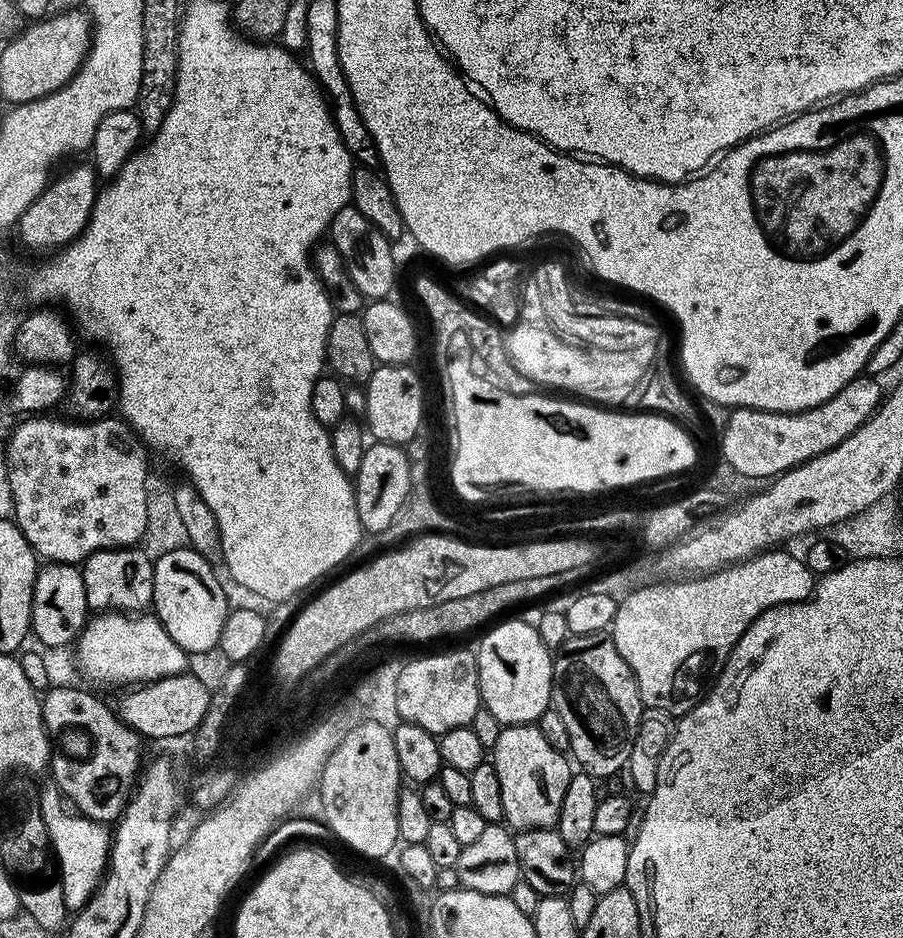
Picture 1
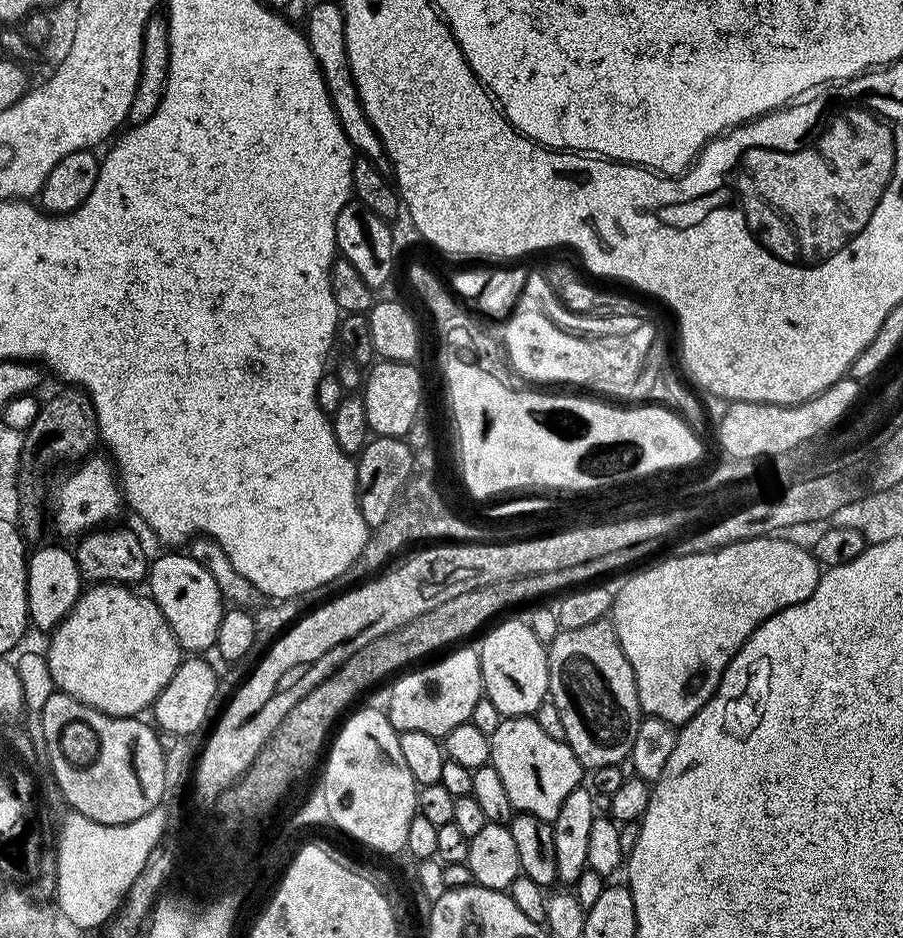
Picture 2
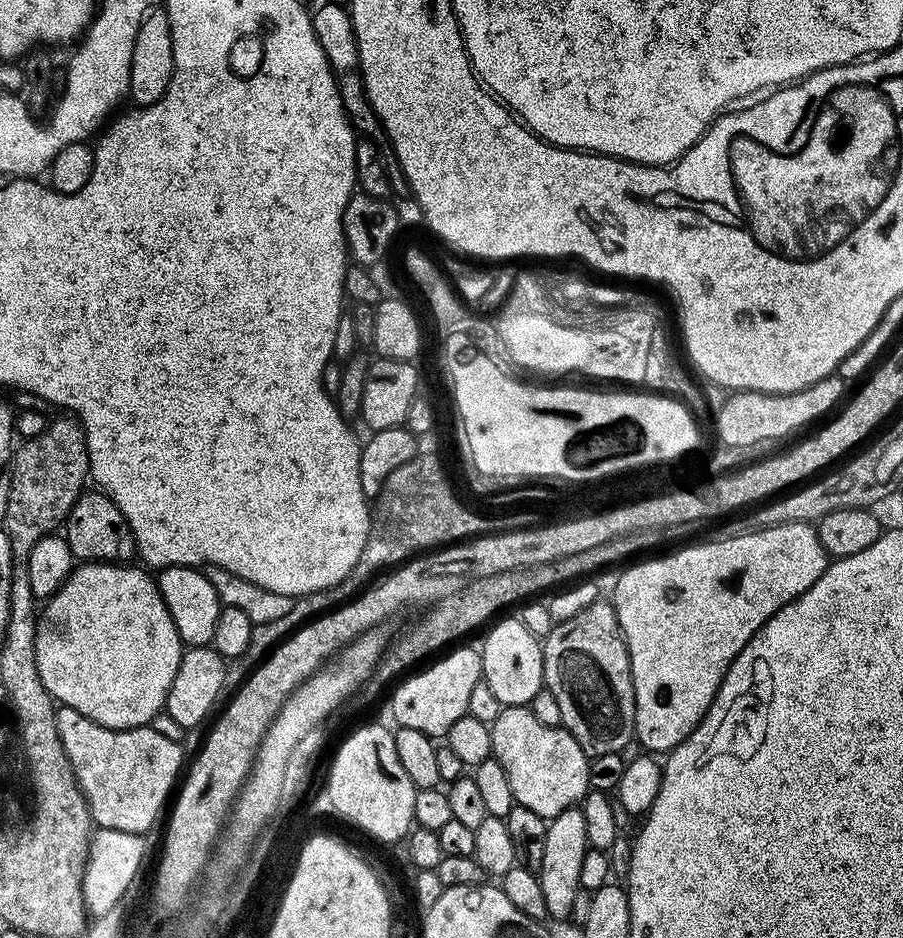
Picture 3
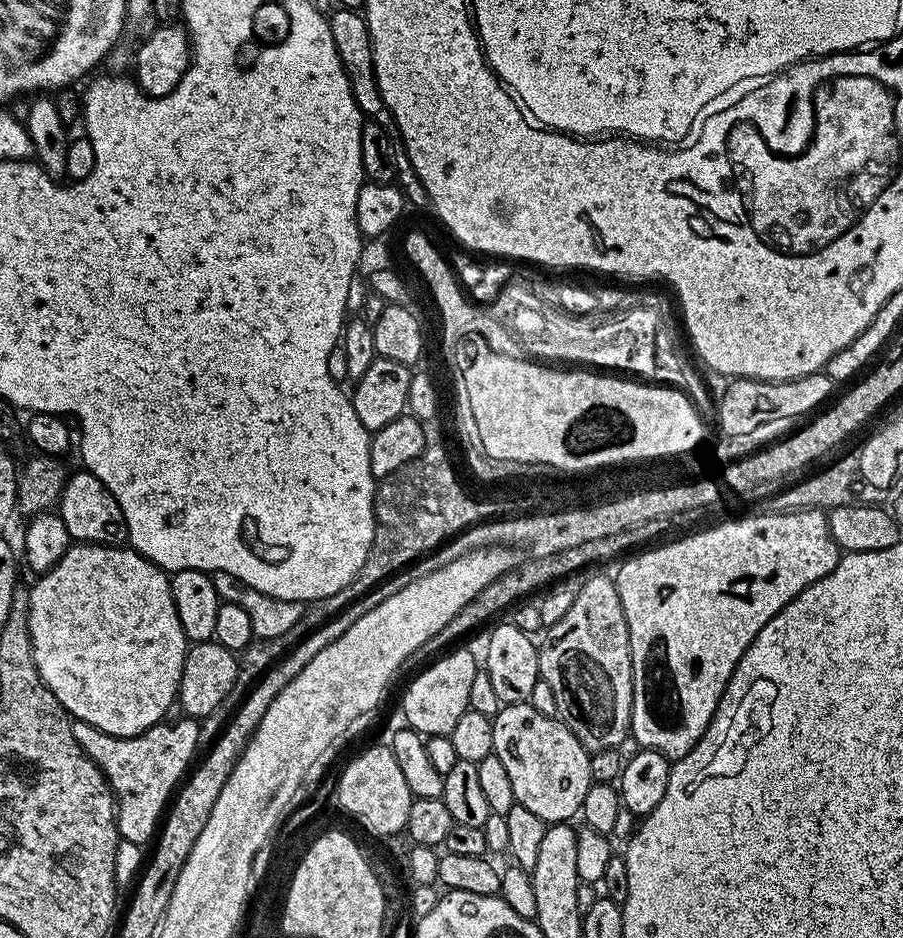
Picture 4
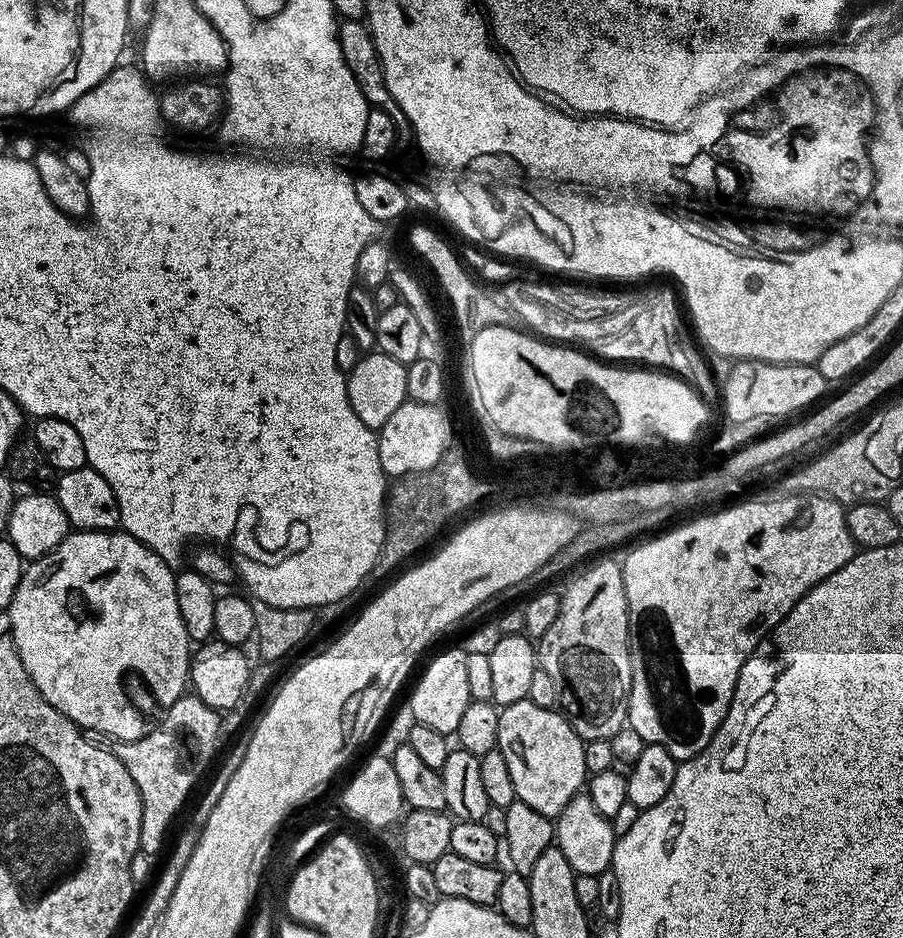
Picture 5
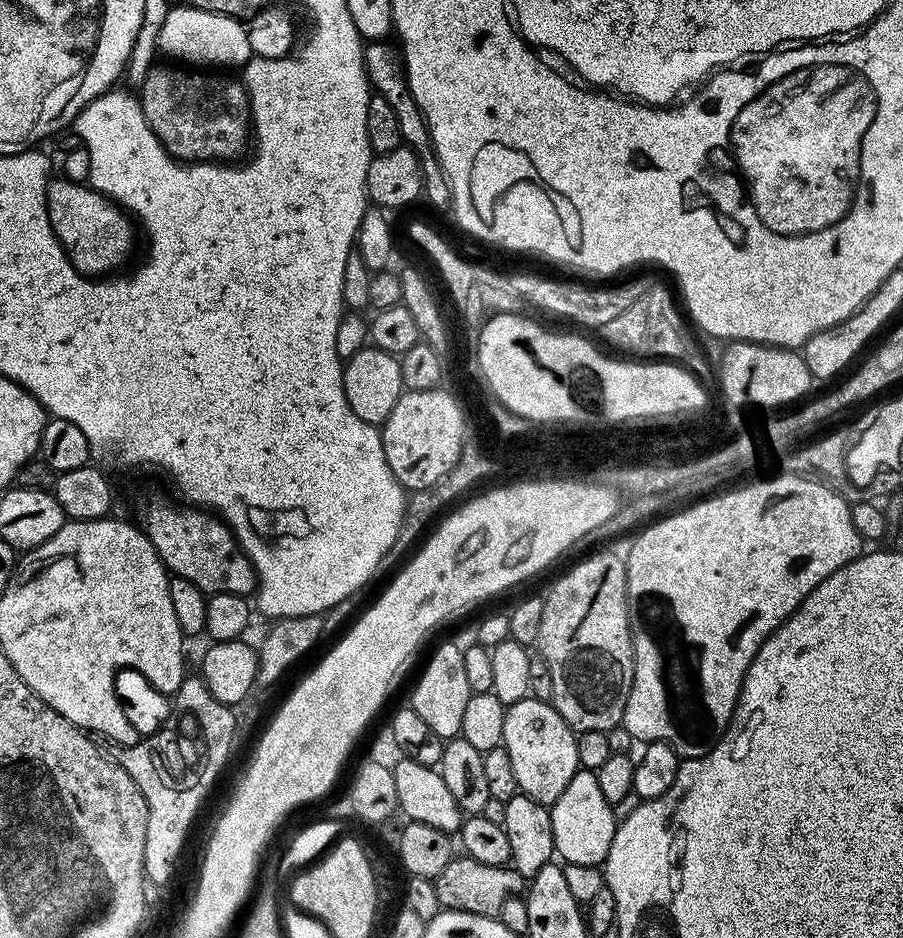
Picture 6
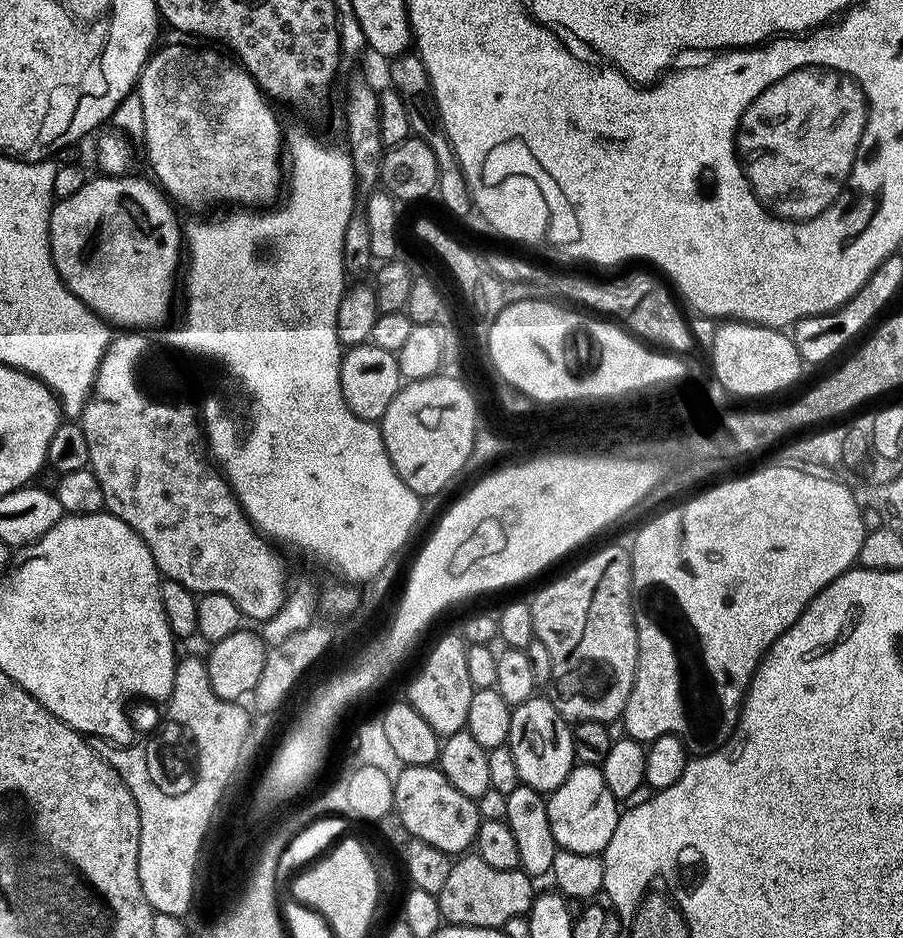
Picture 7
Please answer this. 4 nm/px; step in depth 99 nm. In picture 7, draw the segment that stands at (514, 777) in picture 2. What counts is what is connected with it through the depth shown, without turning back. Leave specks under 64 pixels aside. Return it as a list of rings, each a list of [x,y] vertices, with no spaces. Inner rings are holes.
[[[533,694],[526,702],[513,707],[507,745],[510,754],[514,754],[520,783],[545,794],[558,790],[577,763],[569,721],[553,706],[551,699],[543,700],[540,694]]]

